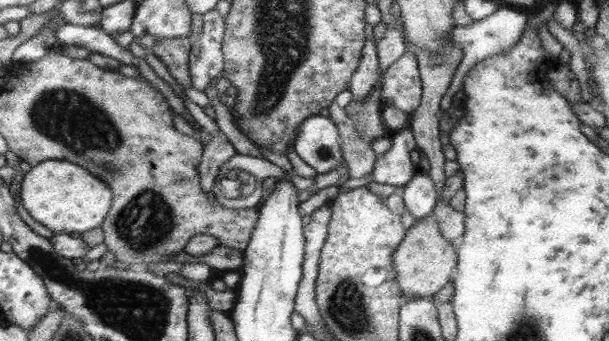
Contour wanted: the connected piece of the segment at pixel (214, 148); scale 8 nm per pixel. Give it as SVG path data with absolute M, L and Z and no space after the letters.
M221 131L215 134L218 135L211 135L211 139L206 145L205 153L202 153L202 162L198 168L198 173L201 174L201 189L206 193L211 190L222 163L236 154Z

